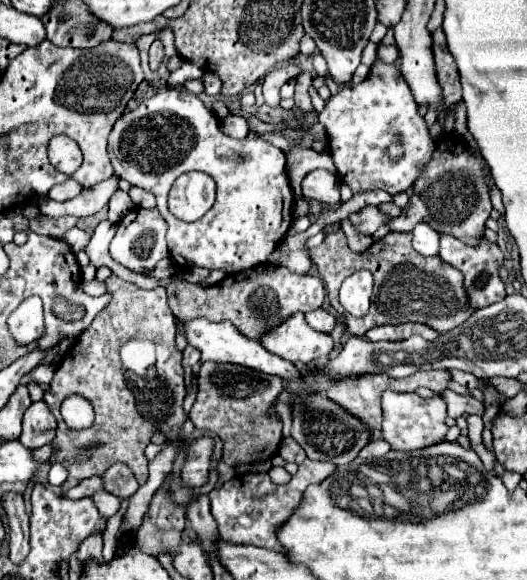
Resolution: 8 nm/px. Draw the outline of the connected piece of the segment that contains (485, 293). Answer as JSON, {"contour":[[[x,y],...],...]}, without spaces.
{"contour":[[[441,234],[441,250],[439,256],[449,262],[451,266],[455,266],[457,270],[461,270],[463,274],[463,288],[467,292],[467,302],[471,310],[479,310],[485,308],[497,300],[503,300],[505,294],[505,284],[499,278],[499,266],[503,264],[503,252],[499,250],[497,244],[489,242],[485,236],[479,238],[477,246],[465,244],[459,238],[455,238],[453,234]]]}

